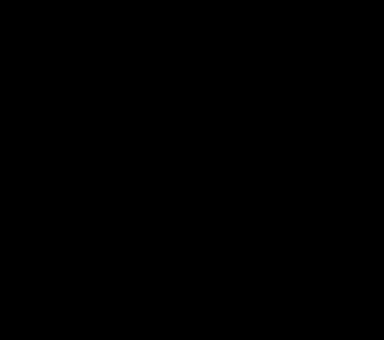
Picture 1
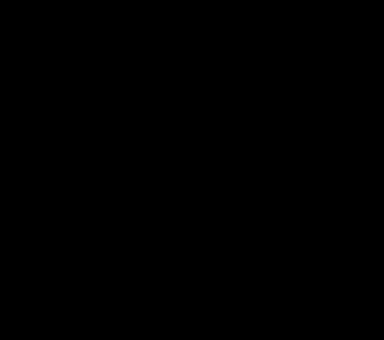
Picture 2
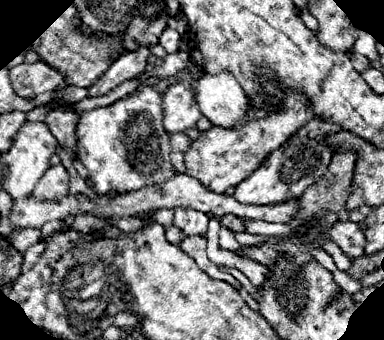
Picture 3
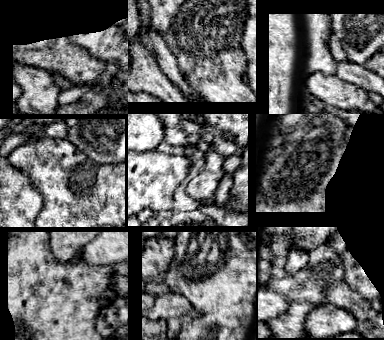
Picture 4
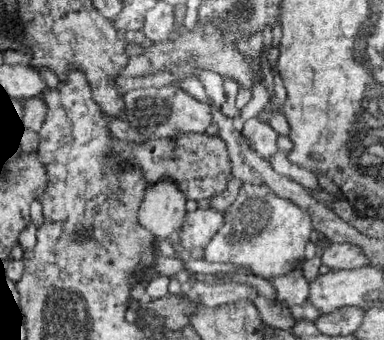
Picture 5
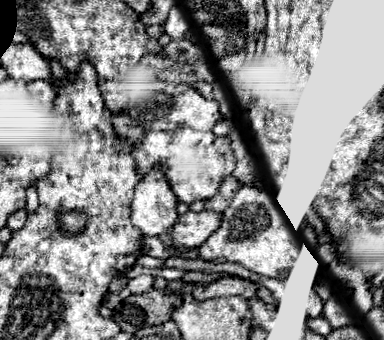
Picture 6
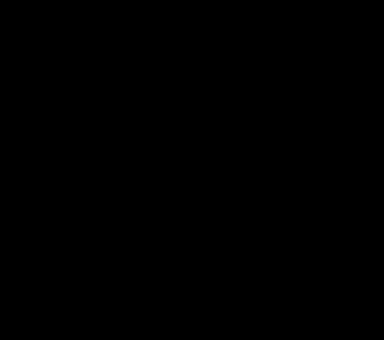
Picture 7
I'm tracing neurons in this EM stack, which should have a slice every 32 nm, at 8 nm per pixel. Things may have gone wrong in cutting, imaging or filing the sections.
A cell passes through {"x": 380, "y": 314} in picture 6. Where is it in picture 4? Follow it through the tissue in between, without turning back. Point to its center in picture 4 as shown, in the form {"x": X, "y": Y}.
{"x": 329, "y": 321}

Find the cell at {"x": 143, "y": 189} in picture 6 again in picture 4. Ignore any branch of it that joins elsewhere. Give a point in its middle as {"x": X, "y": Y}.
{"x": 117, "y": 244}

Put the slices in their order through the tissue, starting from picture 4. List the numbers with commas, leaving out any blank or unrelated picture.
4, 3, 5, 6

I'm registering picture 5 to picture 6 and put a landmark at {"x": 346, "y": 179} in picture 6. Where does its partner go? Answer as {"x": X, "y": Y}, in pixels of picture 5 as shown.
{"x": 347, "y": 137}

